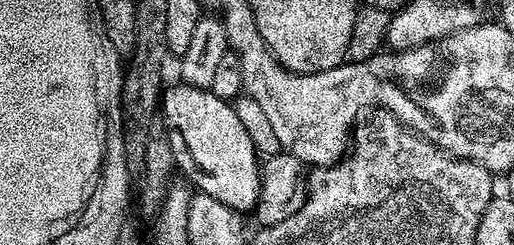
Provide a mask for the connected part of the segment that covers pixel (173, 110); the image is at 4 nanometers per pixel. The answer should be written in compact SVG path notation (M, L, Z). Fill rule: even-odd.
M175 82L162 93L161 115L169 134L175 168L183 171L202 195L217 198L217 202L237 213L250 213L259 202L261 157L249 134L245 134L245 126L241 126L234 107L206 88Z

